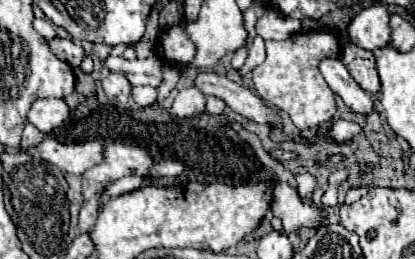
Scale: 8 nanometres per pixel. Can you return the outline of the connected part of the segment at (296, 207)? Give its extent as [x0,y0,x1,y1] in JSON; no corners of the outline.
[271,177,325,233]

